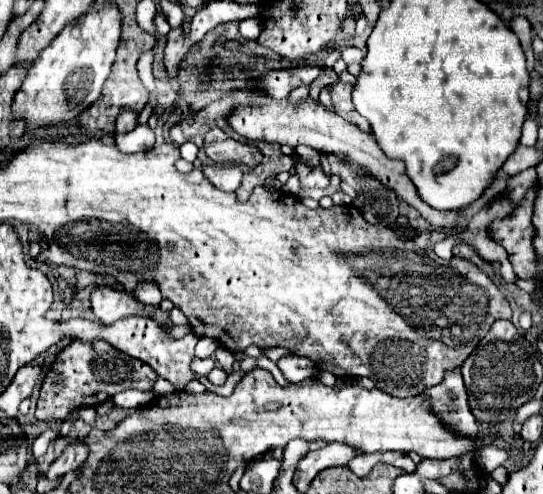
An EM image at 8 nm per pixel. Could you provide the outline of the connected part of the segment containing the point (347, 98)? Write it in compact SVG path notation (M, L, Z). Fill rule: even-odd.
M344 82L332 84L332 100L334 100L334 104L342 104L346 108L344 114L348 114L348 120L356 120L358 126L364 126L364 120L360 120L360 116L354 110L352 86L350 84L344 84Z

